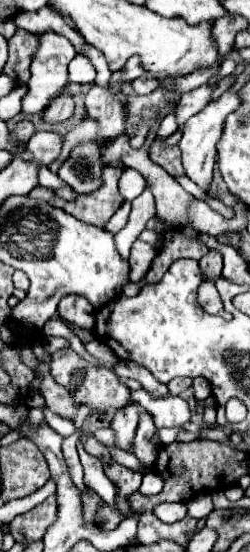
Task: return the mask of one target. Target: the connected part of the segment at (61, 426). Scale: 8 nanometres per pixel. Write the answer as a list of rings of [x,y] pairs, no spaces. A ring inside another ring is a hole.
[[[45,407],[45,409],[43,409],[43,415],[45,415],[47,425],[49,425],[49,427],[53,427],[61,437],[69,437],[71,433],[75,433],[75,431],[77,431],[77,429],[75,429],[75,425],[73,425],[73,421],[69,421],[69,419],[65,419],[65,417],[61,417],[61,415],[53,413],[49,407]]]

